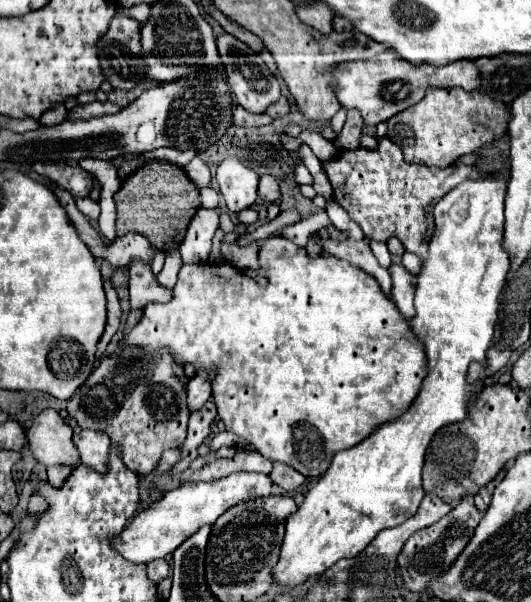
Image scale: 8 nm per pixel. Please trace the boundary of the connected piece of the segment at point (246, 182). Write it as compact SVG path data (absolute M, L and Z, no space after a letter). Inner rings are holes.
M234 156L226 158L218 166L216 180L230 212L240 212L252 206L254 200L258 198L256 194L258 174L250 170L246 164L242 164L240 160L236 160Z

